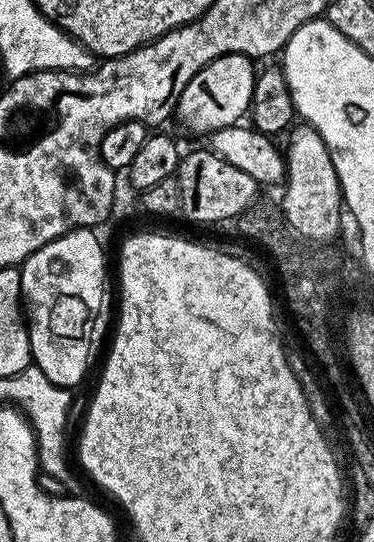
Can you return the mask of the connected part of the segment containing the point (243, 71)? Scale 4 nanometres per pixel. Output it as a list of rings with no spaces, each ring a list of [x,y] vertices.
[[[224,55],[212,59],[204,69],[195,73],[183,89],[177,102],[175,119],[189,131],[202,137],[214,131],[240,124],[253,102],[254,60],[246,55]]]

